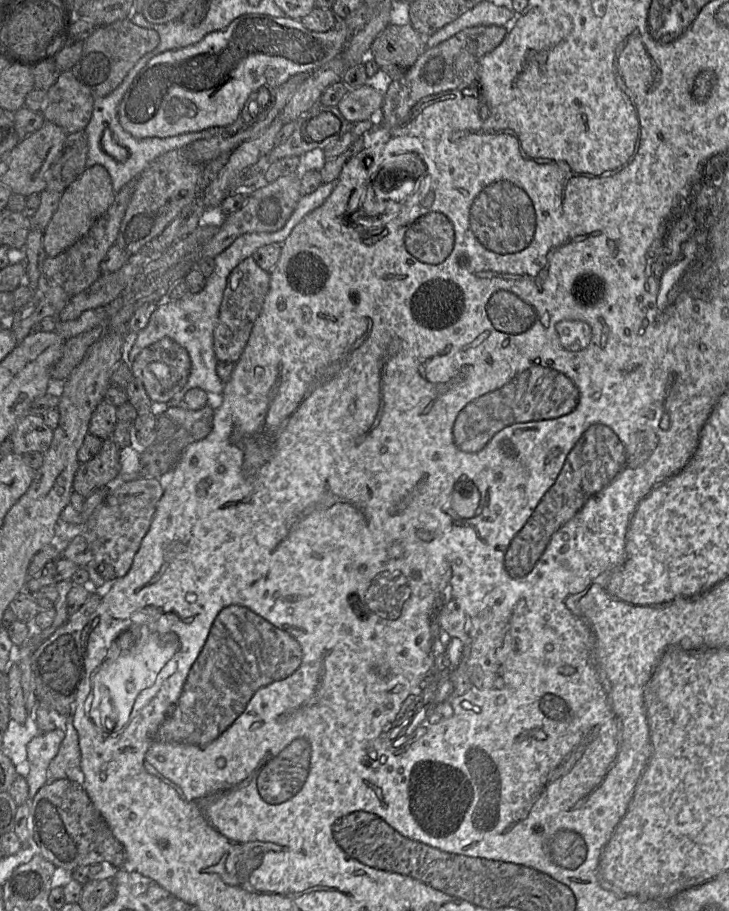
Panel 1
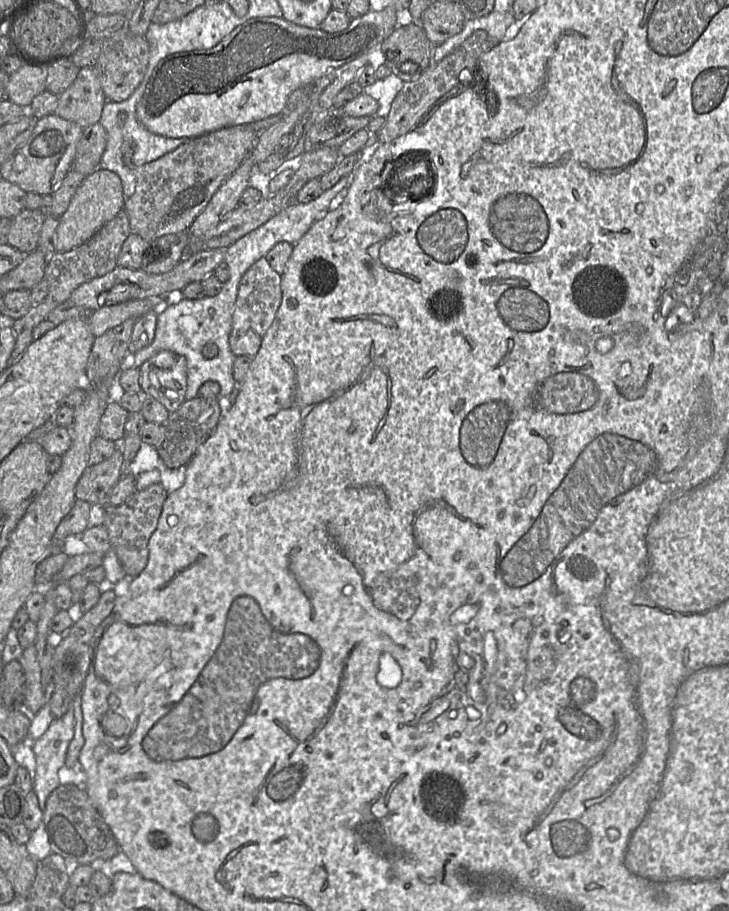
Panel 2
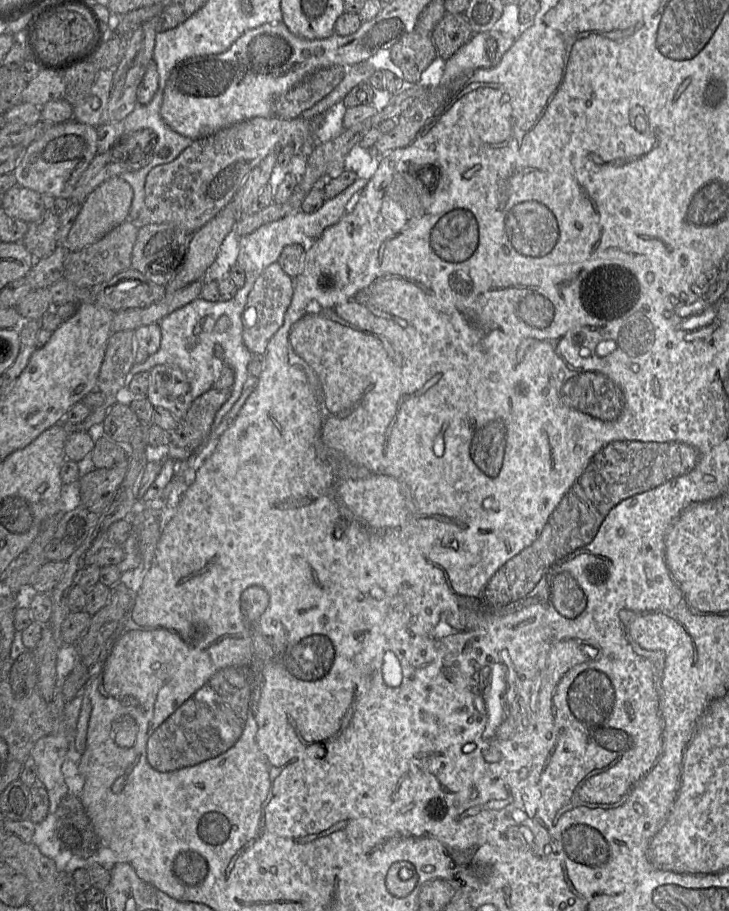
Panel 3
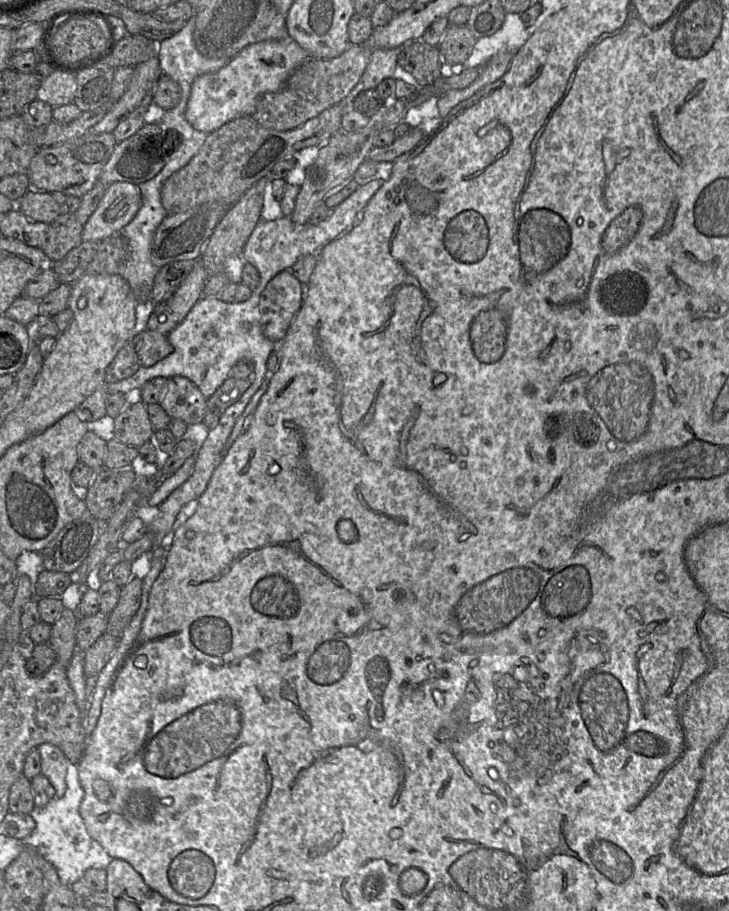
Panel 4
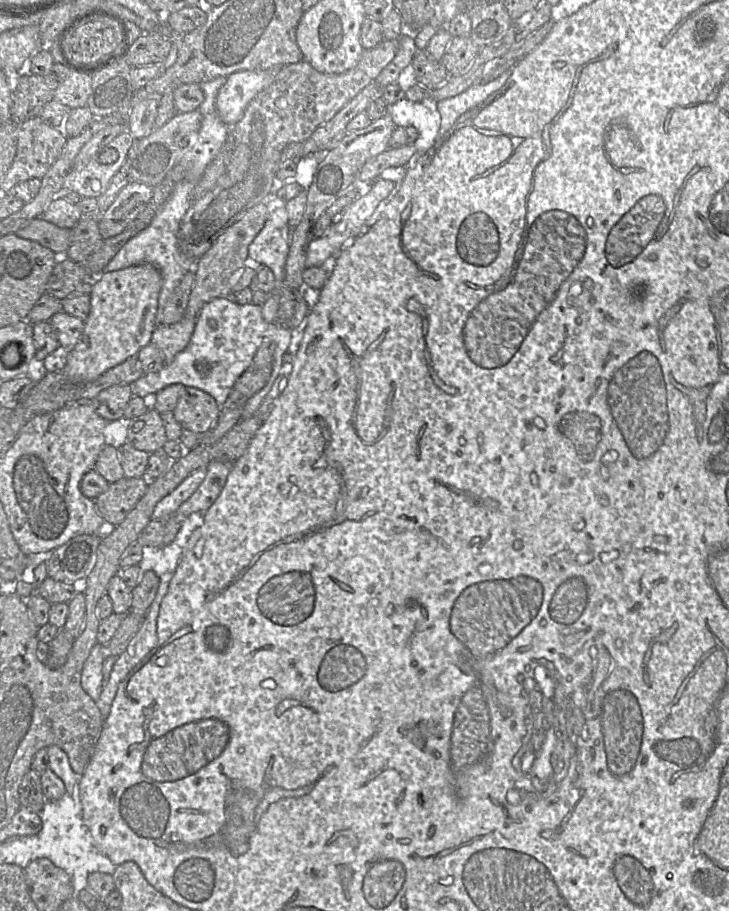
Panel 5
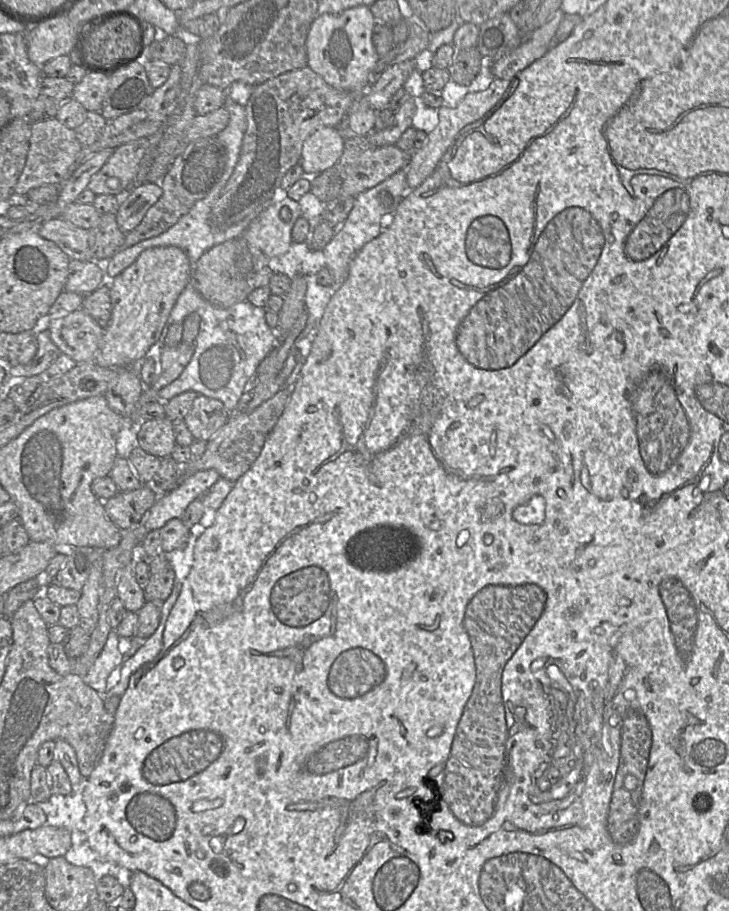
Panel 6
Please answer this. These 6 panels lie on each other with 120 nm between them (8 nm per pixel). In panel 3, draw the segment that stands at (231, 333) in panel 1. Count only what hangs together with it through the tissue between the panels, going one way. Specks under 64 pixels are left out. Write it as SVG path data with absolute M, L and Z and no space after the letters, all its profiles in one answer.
M277 262L266 267L256 279L242 313L243 343L251 353L265 354L269 341L284 322L293 291L294 279L286 274Z

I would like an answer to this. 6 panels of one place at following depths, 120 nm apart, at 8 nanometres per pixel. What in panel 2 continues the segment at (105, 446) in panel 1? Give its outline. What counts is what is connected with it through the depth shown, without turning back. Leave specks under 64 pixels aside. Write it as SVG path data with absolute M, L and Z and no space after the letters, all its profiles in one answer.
M120 447L105 461L88 466L76 485L76 499L92 507L105 507L111 490L123 475L123 455Z

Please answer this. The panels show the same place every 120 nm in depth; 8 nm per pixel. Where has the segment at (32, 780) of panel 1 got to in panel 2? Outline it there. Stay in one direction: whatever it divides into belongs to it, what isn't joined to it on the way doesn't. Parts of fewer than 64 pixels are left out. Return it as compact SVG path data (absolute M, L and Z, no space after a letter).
M71 705L61 718L51 722L46 732L33 744L36 769L32 791L36 794L42 811L45 810L50 793L60 785L58 771L65 765L67 749L73 736L74 708Z

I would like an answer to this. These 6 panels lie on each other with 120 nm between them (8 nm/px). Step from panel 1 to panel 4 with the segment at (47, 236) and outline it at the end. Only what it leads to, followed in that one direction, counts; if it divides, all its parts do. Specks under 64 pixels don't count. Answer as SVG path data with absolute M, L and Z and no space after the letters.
M109 184L96 210L83 225L83 242L102 240L120 232L135 217L141 204L141 192L137 184Z

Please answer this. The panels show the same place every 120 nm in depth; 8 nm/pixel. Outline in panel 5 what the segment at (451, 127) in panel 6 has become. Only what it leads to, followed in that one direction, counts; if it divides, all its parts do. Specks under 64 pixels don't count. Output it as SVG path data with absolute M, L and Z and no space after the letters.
M506 72L492 81L473 85L458 95L438 101L437 108L441 117L439 135L447 132L461 116L501 89L508 78L509 72Z

